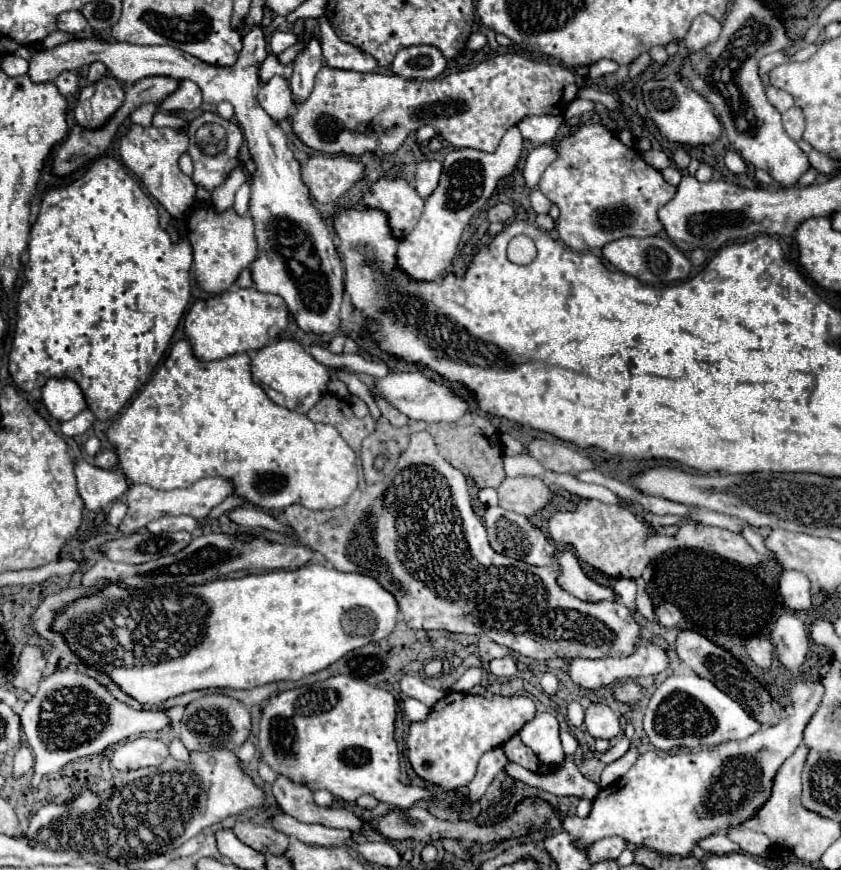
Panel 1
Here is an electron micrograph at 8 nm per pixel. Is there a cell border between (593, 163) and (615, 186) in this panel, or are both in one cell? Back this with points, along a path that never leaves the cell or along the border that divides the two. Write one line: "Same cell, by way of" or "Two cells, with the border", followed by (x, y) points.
Same cell, by way of (606, 174)

